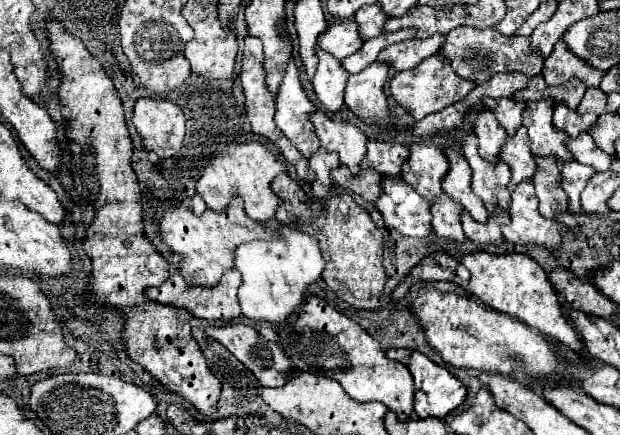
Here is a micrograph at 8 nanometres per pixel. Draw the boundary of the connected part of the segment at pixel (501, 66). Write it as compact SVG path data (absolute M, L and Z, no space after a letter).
M456 27L446 35L446 43L442 45L442 55L452 61L452 69L462 79L474 79L476 85L490 79L494 73L510 73L520 71L526 75L538 75L542 71L542 55L538 51L530 51L530 37L520 35L502 35L494 29L476 29L476 27Z

